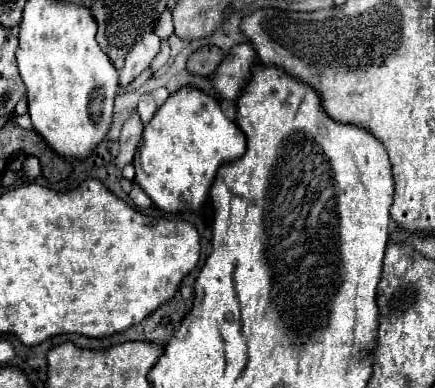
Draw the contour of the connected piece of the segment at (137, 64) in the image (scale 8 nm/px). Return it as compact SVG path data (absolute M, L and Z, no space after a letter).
M155 32L143 36L143 40L137 42L125 58L125 66L121 68L119 74L119 86L125 88L127 84L131 84L151 64L160 50L161 40Z

